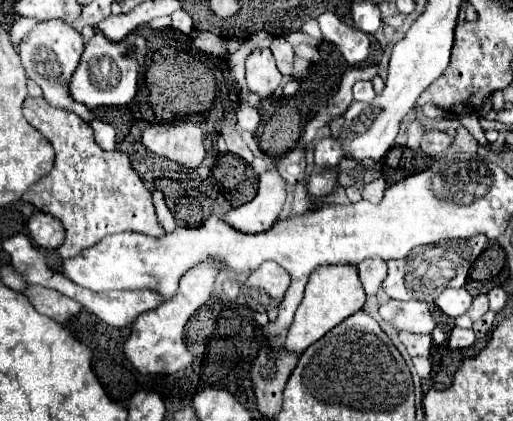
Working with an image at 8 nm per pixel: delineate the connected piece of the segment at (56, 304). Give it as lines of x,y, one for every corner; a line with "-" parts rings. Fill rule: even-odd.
30,285
26,291
26,297
32,301
34,309
40,313
64,323
70,315
78,313
82,307
80,304
58,291
48,289
39,285

